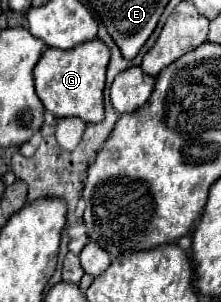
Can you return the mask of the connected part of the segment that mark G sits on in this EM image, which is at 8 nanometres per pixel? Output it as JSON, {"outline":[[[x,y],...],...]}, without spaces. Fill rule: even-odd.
{"outline":[[[99,39],[85,41],[73,49],[45,49],[33,69],[35,91],[49,113],[55,117],[79,117],[85,123],[99,123],[103,119],[103,87],[109,49]]]}

